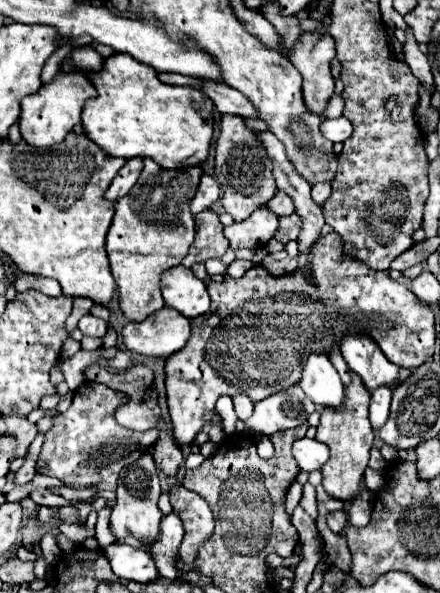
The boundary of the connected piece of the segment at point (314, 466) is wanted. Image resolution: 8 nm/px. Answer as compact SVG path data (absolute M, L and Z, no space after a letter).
M300 438L294 442L294 458L300 466L300 470L304 472L312 472L312 470L320 470L322 464L328 460L328 448L322 446L322 442L318 440L310 440L310 438Z

